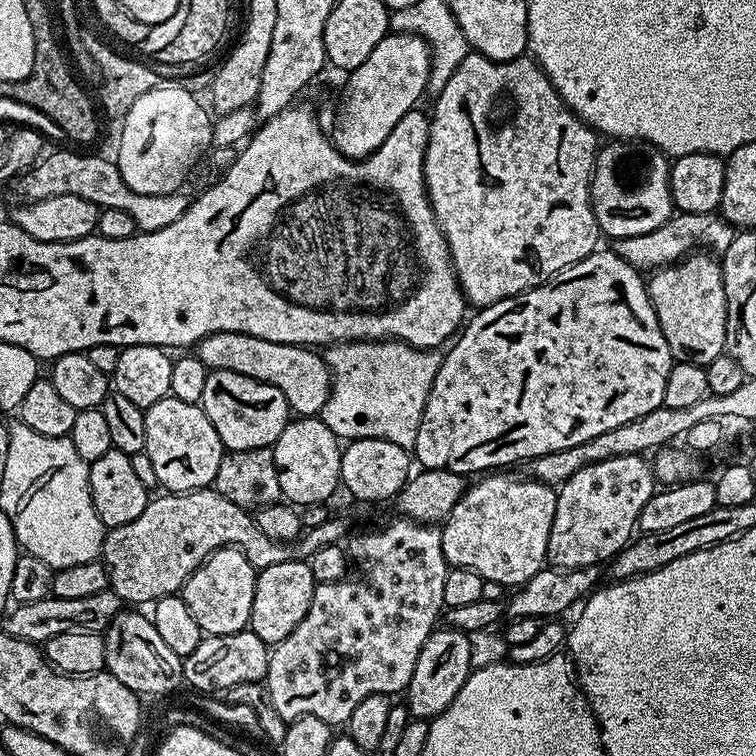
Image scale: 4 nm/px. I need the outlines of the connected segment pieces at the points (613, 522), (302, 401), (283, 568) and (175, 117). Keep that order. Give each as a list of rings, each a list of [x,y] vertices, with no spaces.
[[[643,455],[606,458],[606,462],[582,466],[574,478],[559,485],[548,539],[547,563],[551,567],[567,570],[603,565],[630,543],[640,523],[642,506],[658,488],[653,465],[644,460]]]
[[[219,332],[202,338],[195,345],[194,354],[210,370],[246,374],[246,378],[254,378],[282,390],[288,399],[289,409],[297,417],[316,416],[326,406],[326,398],[330,398],[332,371],[328,369],[328,363],[319,351],[302,344],[266,342],[266,338],[241,332]]]
[[[307,559],[287,560],[259,569],[254,586],[254,606],[250,610],[250,631],[270,646],[282,642],[282,638],[287,638],[294,626],[306,618],[317,583]]]
[[[156,86],[149,87],[146,94],[142,94],[142,98],[138,98],[138,102],[134,102],[134,106],[130,106],[130,110],[122,118],[125,122],[122,133],[122,148],[119,151],[118,162],[116,163],[120,167],[120,173],[122,178],[126,182],[126,186],[130,186],[130,190],[138,190],[138,194],[170,194],[171,192],[179,192],[185,186],[184,179],[192,172],[192,167],[199,162],[204,156],[204,151],[207,148],[211,149],[213,147],[212,142],[212,129],[213,129],[213,117],[208,117],[210,115],[209,109],[199,104],[190,93],[184,88],[156,88]]]

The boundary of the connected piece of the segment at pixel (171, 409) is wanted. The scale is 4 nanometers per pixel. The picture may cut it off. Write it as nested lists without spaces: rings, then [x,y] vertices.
[[[167,396],[162,402],[154,402],[144,413],[146,422],[146,446],[144,452],[154,465],[157,485],[169,492],[193,492],[195,488],[207,488],[218,474],[218,466],[226,451],[218,438],[218,430],[206,418],[199,404],[178,402]]]

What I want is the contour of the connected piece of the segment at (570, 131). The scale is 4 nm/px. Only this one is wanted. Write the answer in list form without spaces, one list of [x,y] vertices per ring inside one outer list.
[[[469,51],[435,100],[436,109],[430,112],[428,145],[424,155],[424,185],[436,221],[444,231],[452,255],[452,264],[456,268],[456,281],[460,283],[460,290],[469,305],[476,304],[477,309],[488,308],[494,302],[537,288],[539,284],[549,283],[571,264],[576,264],[586,259],[591,252],[597,251],[599,244],[596,243],[602,240],[602,233],[592,209],[592,172],[596,168],[598,136],[586,121],[579,120],[568,109],[566,102],[562,102],[558,90],[554,90],[550,78],[535,60],[523,54],[516,60],[498,62],[484,57],[480,52]]]

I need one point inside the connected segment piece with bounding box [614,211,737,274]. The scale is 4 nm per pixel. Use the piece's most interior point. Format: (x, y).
(684, 233)

